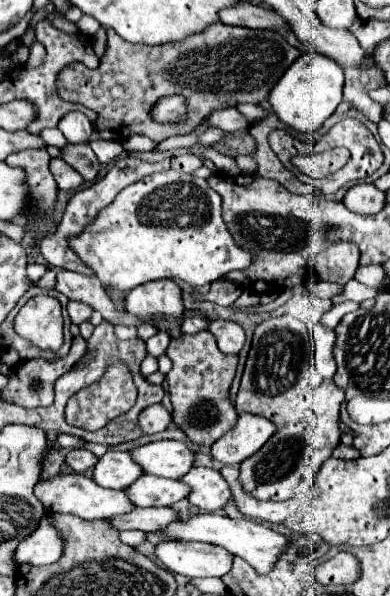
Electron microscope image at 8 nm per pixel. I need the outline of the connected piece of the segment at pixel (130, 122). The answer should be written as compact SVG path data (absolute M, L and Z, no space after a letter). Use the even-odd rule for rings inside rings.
M212 24L206 32L188 36L186 40L144 46L122 40L108 28L108 46L96 70L84 64L68 64L58 76L58 96L66 102L84 104L98 110L92 140L124 142L134 134L144 134L156 142L170 136L190 134L198 124L218 108L236 106L240 102L260 104L268 98L274 84L302 52L286 42L278 32L250 30L226 24ZM164 96L184 96L186 118L182 122L156 122L150 116L152 106Z

